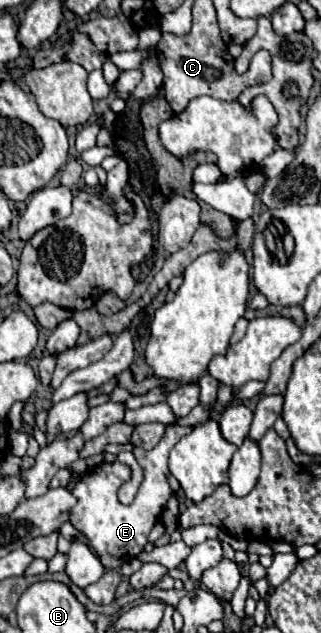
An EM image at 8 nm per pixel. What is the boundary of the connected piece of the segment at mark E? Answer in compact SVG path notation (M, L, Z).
M171 426L153 450L149 452L143 448L133 450L137 462L145 470L145 480L141 482L141 492L137 492L135 500L129 506L123 506L117 498L121 484L131 478L131 472L125 464L99 464L87 474L83 474L81 480L75 484L73 496L77 498L77 504L71 510L71 524L89 540L91 548L95 550L95 556L105 566L103 576L95 584L83 588L87 598L93 600L95 604L111 604L115 600L115 590L123 580L123 576L119 574L119 566L137 558L143 552L151 528L157 524L167 500L173 496L173 490L167 484L169 452L177 444L177 440L187 436L189 432L191 426Z

